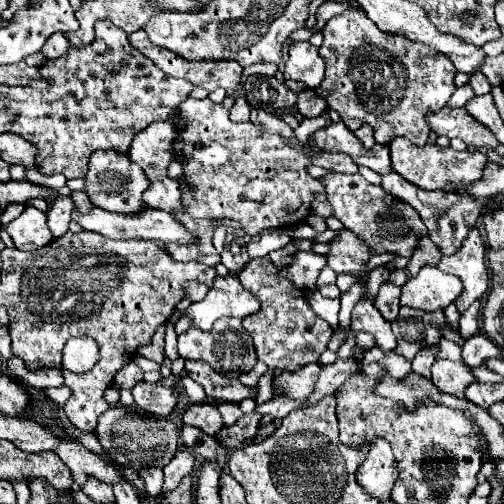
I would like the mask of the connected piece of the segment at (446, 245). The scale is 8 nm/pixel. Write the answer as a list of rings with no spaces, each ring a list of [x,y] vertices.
[[[390,173],[390,175],[382,177],[382,187],[392,197],[406,201],[408,205],[412,205],[418,211],[418,215],[422,217],[422,223],[428,229],[428,237],[442,251],[442,255],[448,255],[448,253],[460,249],[460,245],[464,243],[464,237],[468,235],[468,229],[478,221],[478,217],[482,215],[484,205],[488,201],[488,199],[472,201],[470,197],[448,195],[448,193],[444,195],[444,191],[420,191],[418,187],[412,187],[410,183],[402,181],[402,177],[398,173]]]

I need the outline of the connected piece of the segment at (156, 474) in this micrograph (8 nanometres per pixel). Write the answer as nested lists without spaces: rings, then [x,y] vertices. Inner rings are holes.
[[[146,467],[138,471],[144,485],[146,485],[146,493],[150,497],[158,497],[162,493],[162,483],[164,483],[164,473],[160,467]]]

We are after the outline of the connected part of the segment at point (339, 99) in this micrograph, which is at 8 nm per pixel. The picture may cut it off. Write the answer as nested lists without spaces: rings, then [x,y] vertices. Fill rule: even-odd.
[[[348,9],[346,13],[332,17],[324,33],[324,45],[320,47],[320,53],[326,59],[328,71],[324,75],[322,85],[316,89],[322,97],[328,101],[328,109],[334,109],[340,113],[344,125],[350,131],[356,131],[364,123],[374,129],[376,143],[388,143],[394,137],[406,137],[414,145],[426,145],[430,135],[430,125],[426,121],[426,111],[438,111],[442,109],[452,93],[456,91],[454,75],[458,73],[452,61],[444,57],[444,53],[436,49],[428,49],[428,45],[420,45],[418,41],[408,41],[402,35],[382,33],[376,29],[376,25],[366,17],[362,9]]]

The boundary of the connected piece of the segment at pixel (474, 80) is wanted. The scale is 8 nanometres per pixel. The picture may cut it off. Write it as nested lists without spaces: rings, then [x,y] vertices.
[[[472,73],[470,75],[470,87],[476,91],[476,95],[486,95],[492,91],[490,81],[482,73]]]

